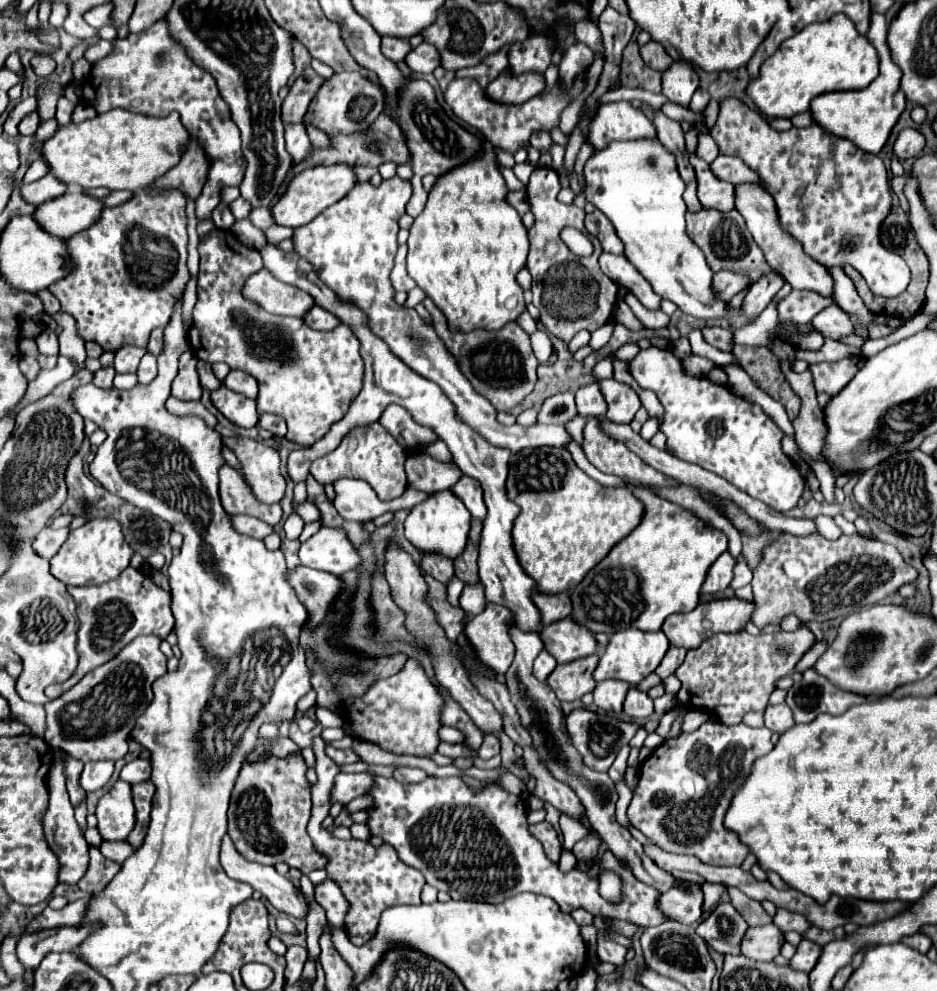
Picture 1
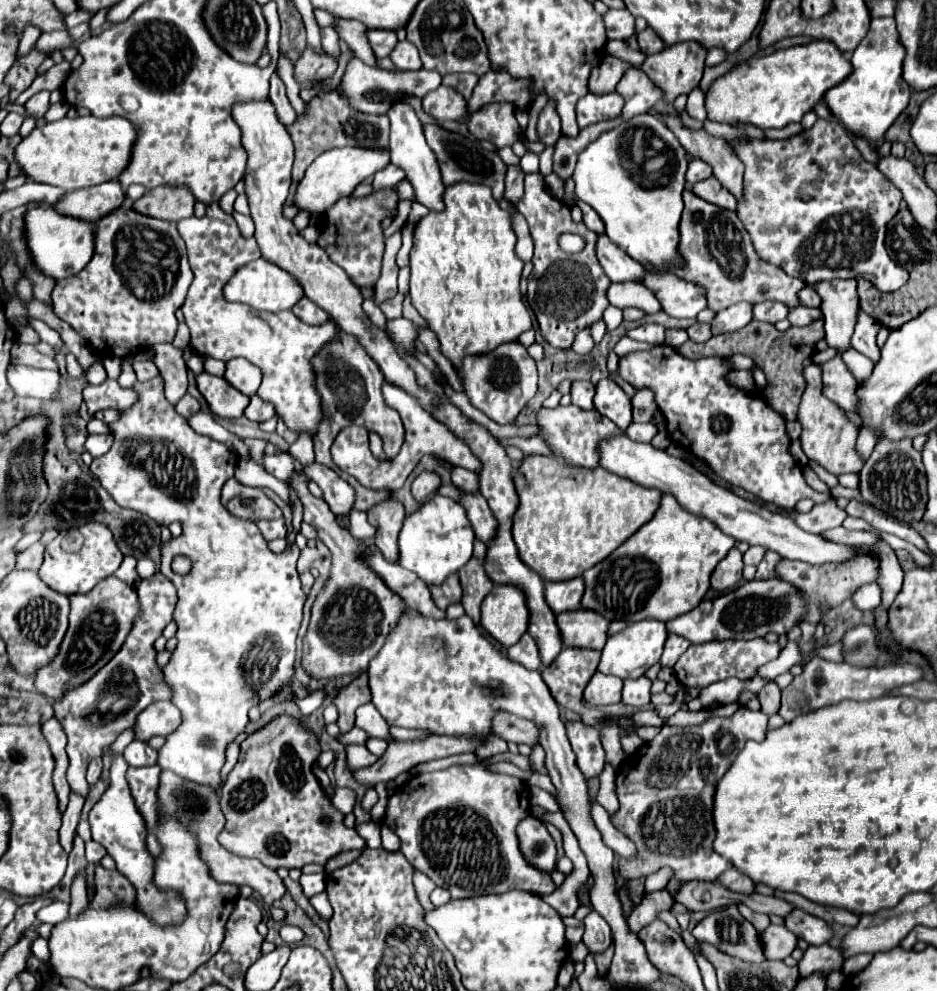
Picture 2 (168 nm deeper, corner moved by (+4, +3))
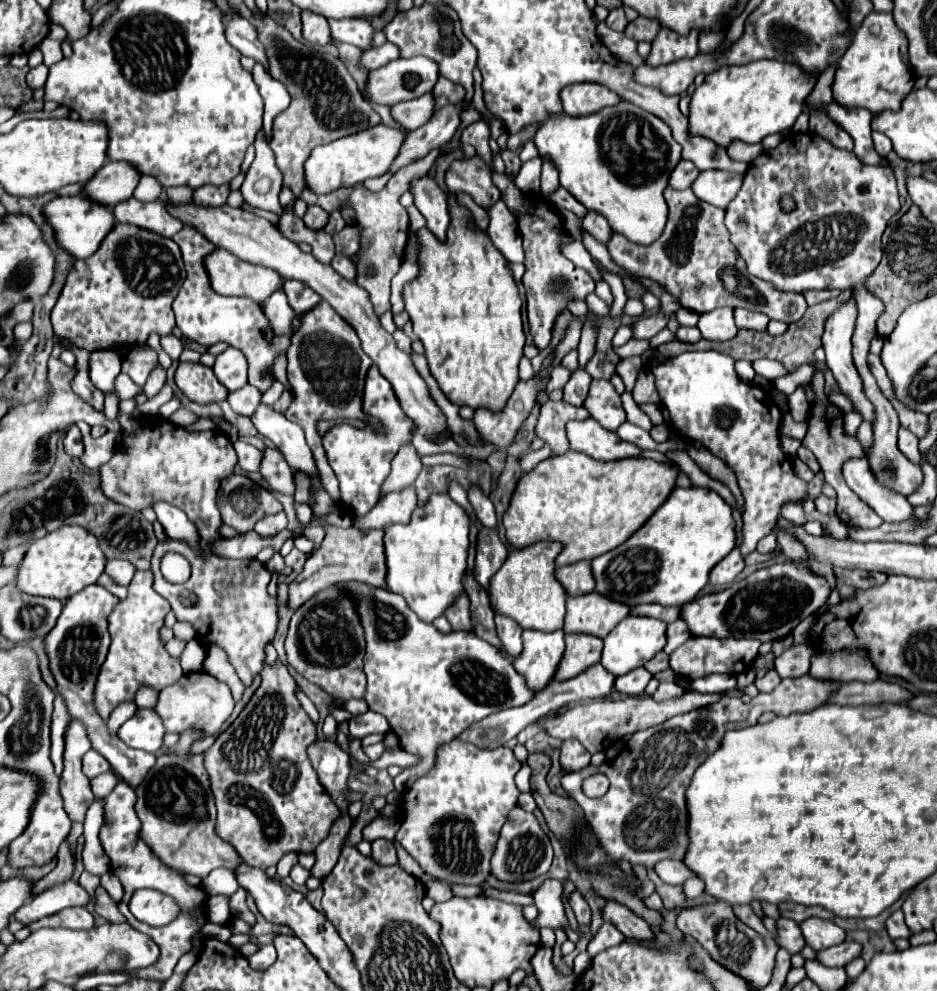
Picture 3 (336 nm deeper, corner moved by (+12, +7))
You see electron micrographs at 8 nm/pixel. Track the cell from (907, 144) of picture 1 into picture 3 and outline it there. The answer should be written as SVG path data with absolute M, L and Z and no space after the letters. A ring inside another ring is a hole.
M872 132L872 140L874 140L874 150L880 154L880 156L888 156L888 152L892 150L892 144L890 140L880 134L880 132Z

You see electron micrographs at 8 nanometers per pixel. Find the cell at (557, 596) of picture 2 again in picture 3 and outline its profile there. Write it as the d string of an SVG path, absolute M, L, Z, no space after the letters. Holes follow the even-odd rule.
M582 560L582 562L576 562L576 564L560 566L558 572L556 572L556 576L566 586L566 590L568 590L570 596L588 594L596 586L596 580L592 576L590 560Z

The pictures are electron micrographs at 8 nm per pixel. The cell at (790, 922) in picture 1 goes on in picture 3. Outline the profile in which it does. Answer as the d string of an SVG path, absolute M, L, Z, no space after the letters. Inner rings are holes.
M816 918L804 920L804 924L800 924L800 928L804 932L806 944L810 948L814 948L816 952L836 946L836 944L842 944L846 938L846 932L830 920L816 920Z

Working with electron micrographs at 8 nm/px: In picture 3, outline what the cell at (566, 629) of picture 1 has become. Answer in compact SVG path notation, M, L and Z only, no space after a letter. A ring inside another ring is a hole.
M600 592L570 596L566 602L564 632L584 632L606 638L614 626L630 614L630 606L618 604Z

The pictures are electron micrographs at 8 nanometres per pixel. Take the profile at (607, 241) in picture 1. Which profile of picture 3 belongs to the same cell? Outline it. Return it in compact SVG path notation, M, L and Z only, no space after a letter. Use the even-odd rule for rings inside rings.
M558 186L558 190L554 190L550 196L548 196L548 200L558 208L558 210L570 210L570 212L574 212L578 218L582 218L584 216L584 212L586 212L586 208L566 190L566 188L562 188L562 186Z

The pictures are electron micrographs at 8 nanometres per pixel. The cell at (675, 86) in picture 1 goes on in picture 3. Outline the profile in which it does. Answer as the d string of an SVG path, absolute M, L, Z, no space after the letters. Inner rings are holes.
M662 28L652 42L652 52L646 58L648 66L670 64L678 58L694 58L698 54L698 30L692 30L688 36L680 36L670 28Z

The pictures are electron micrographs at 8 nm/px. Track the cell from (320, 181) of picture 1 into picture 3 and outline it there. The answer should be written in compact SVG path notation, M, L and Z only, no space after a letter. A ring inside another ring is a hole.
M376 124L364 132L356 132L352 136L344 136L340 140L334 140L330 144L322 144L316 146L310 154L310 158L306 160L306 180L308 180L308 188L318 192L318 194L326 194L332 192L340 186L354 186L360 184L368 178L378 178L382 174L388 172L390 164L394 162L394 158L400 152L400 146L406 140L404 130L400 128L390 128L386 124Z

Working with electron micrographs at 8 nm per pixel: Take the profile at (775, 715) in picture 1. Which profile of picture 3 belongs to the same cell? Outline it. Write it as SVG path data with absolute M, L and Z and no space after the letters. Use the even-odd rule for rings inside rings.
M768 670L768 672L766 672L762 678L758 678L754 684L758 686L760 692L772 692L772 690L780 684L780 680L782 680L782 678L778 676L776 670Z

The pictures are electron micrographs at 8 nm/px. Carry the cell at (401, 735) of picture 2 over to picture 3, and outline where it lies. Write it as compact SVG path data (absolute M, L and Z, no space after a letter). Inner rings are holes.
M368 710L360 716L354 716L350 720L350 736L354 736L354 738L364 738L372 732L386 734L388 730L390 730L388 720L384 716L380 716L378 712L372 712L372 710Z

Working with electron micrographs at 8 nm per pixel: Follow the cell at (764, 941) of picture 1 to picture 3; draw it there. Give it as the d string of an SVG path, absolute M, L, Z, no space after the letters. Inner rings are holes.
M780 918L776 924L778 924L778 946L786 948L790 954L798 954L806 946L800 926L788 918Z

